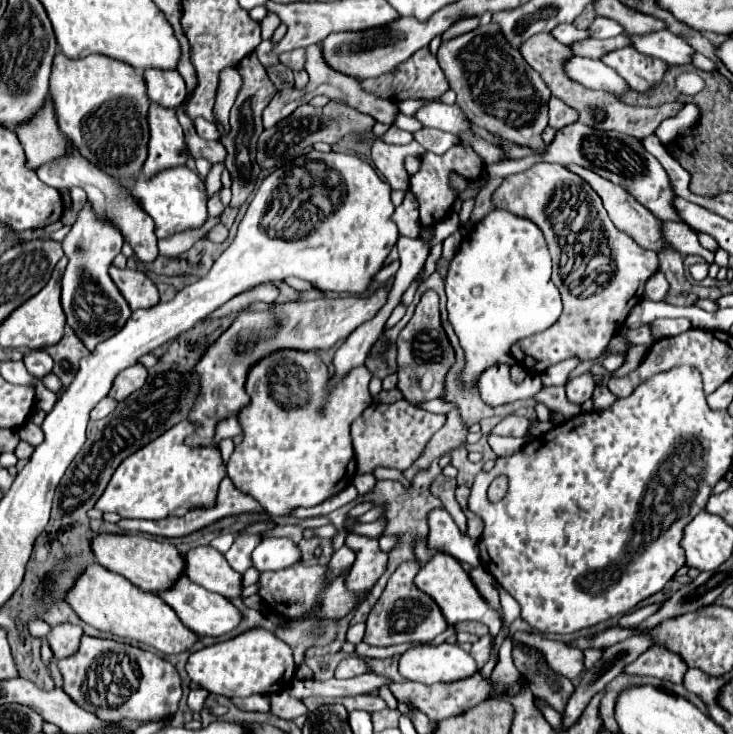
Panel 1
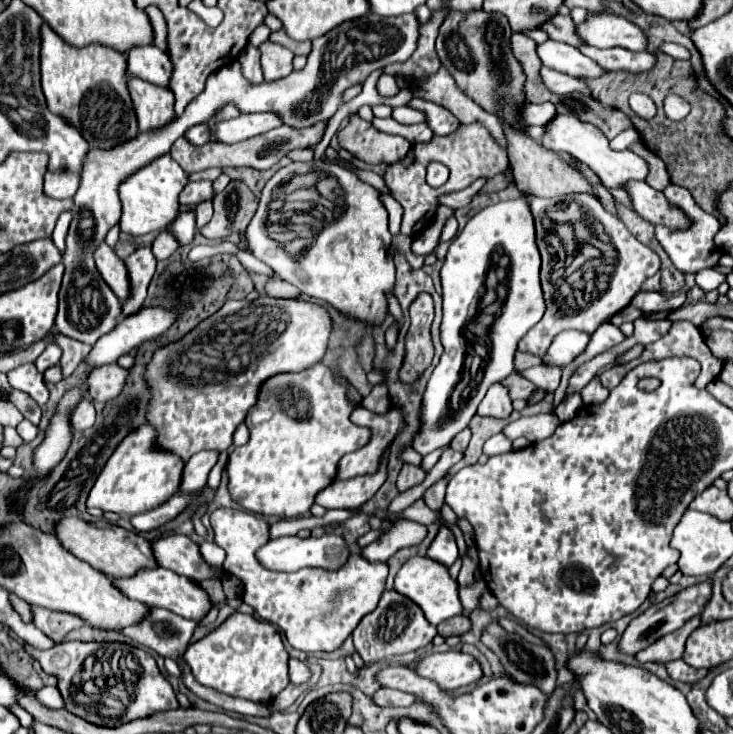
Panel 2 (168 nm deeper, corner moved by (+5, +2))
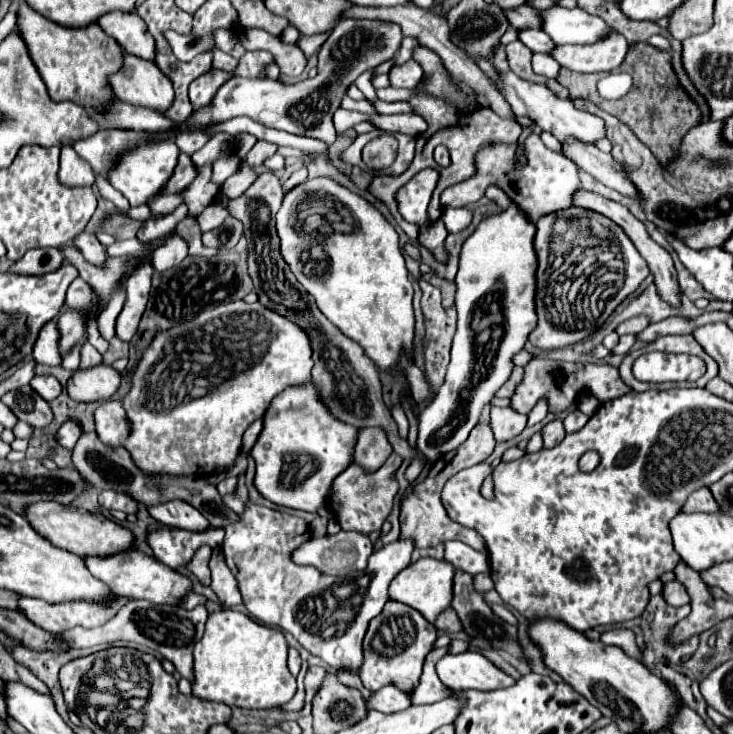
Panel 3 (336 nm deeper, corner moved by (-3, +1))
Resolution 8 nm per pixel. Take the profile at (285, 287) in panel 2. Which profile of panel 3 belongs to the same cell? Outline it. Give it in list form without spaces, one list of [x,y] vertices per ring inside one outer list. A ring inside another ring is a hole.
[[[272,171],[258,173],[256,181],[244,191],[242,197],[228,201],[228,211],[234,213],[238,221],[244,225],[244,237],[248,239],[248,275],[254,283],[258,299],[264,307],[288,317],[292,323],[300,325],[308,333],[312,345],[312,383],[318,387],[320,399],[330,405],[330,413],[338,421],[346,421],[358,429],[362,427],[380,427],[388,433],[388,441],[392,449],[404,459],[414,461],[426,458],[417,449],[412,449],[408,441],[402,441],[396,429],[396,423],[390,415],[390,409],[382,401],[382,385],[378,379],[378,371],[372,367],[372,361],[364,355],[362,347],[348,337],[344,337],[316,307],[314,297],[296,281],[288,263],[280,257],[280,239],[276,233],[276,213],[280,209],[280,201],[284,199],[282,185]]]

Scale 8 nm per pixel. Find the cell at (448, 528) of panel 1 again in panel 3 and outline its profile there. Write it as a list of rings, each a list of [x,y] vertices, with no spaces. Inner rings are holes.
[[[448,541],[446,543],[446,561],[452,563],[456,569],[462,569],[470,575],[478,575],[478,573],[486,573],[490,571],[488,565],[488,553],[480,553],[460,541]]]

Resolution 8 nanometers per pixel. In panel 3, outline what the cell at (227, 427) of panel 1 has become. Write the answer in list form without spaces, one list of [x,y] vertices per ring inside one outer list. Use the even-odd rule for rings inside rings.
[[[256,419],[248,429],[246,429],[242,440],[242,451],[251,451],[262,431],[262,419]]]

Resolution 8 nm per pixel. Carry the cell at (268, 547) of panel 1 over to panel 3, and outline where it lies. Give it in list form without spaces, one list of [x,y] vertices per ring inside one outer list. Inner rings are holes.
[[[340,531],[336,535],[312,537],[292,553],[298,565],[314,565],[328,575],[348,575],[366,569],[374,545],[368,535],[358,531]]]

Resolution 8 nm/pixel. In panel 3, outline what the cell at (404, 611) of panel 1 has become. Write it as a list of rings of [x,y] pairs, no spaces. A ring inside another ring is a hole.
[[[388,601],[382,613],[370,623],[364,637],[364,665],[360,671],[362,685],[372,693],[384,685],[396,685],[402,693],[410,695],[420,683],[422,665],[426,655],[432,651],[434,641],[436,627],[428,623],[422,613],[398,601]]]

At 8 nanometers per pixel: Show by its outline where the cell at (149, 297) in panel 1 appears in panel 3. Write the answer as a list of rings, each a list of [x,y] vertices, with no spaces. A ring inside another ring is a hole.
[[[78,233],[74,239],[72,239],[72,245],[84,255],[86,261],[90,261],[92,265],[100,265],[106,261],[106,253],[104,253],[104,245],[96,239],[94,233]]]

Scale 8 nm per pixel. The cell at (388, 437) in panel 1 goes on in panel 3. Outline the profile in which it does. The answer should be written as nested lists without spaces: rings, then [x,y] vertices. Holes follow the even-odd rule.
[[[362,429],[354,447],[354,459],[368,471],[376,471],[390,455],[390,443],[382,429]]]

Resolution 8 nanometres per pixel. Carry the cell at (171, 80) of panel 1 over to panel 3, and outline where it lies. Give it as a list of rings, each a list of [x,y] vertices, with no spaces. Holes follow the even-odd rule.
[[[136,11],[106,13],[104,17],[100,17],[98,25],[104,29],[104,33],[114,37],[126,53],[154,61],[154,39]]]

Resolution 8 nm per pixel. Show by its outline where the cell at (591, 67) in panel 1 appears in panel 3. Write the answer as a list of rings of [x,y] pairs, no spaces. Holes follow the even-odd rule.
[[[520,29],[518,41],[522,41],[532,53],[550,53],[554,49],[554,43],[550,41],[550,37],[544,35],[544,31],[540,29]]]

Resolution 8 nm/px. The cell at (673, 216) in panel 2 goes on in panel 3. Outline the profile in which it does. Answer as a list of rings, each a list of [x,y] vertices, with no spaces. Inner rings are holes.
[[[562,141],[562,155],[622,195],[638,197],[636,189],[626,179],[624,169],[610,157],[610,153],[602,153],[594,145],[584,145],[582,141]]]

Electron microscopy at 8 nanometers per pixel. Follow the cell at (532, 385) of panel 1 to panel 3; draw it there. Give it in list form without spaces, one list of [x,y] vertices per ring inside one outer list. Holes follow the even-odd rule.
[[[492,407],[492,431],[496,441],[510,441],[526,427],[526,415],[516,413],[510,407]]]

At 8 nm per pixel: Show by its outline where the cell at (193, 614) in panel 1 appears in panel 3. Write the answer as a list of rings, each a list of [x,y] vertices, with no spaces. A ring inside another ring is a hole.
[[[128,549],[128,553],[116,553],[112,557],[84,557],[84,563],[88,571],[92,571],[96,579],[106,583],[114,595],[122,595],[128,599],[146,599],[156,605],[178,605],[180,597],[192,591],[192,583],[188,577],[176,573],[174,569],[168,569],[154,557],[148,557],[146,553],[136,549]]]

